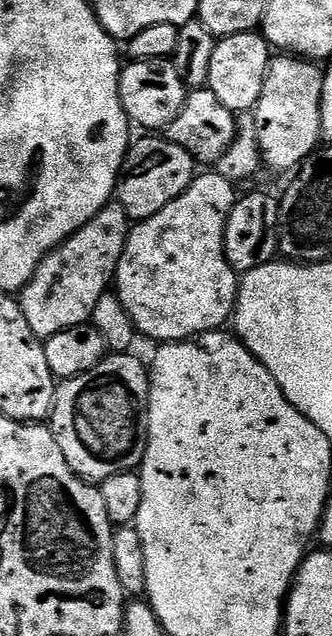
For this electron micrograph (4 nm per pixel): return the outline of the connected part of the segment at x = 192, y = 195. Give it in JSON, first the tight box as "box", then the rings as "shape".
{"box":[113,172,240,344],"shape":[[[216,172],[210,174],[200,173],[189,184],[189,188],[185,188],[185,192],[181,192],[181,196],[177,196],[177,200],[173,200],[173,204],[165,204],[165,208],[161,208],[161,212],[157,212],[157,216],[149,216],[144,222],[136,222],[131,227],[131,232],[127,236],[125,244],[125,252],[119,261],[119,267],[115,270],[115,280],[113,283],[114,293],[118,294],[121,304],[125,304],[125,310],[129,312],[129,316],[133,320],[136,331],[140,335],[143,334],[147,338],[152,338],[155,344],[166,344],[169,342],[186,342],[194,340],[200,334],[210,334],[213,330],[223,330],[224,327],[232,321],[235,308],[235,299],[239,297],[240,275],[231,267],[229,260],[225,256],[225,228],[227,221],[231,215],[237,201],[236,187],[225,176]]]}

